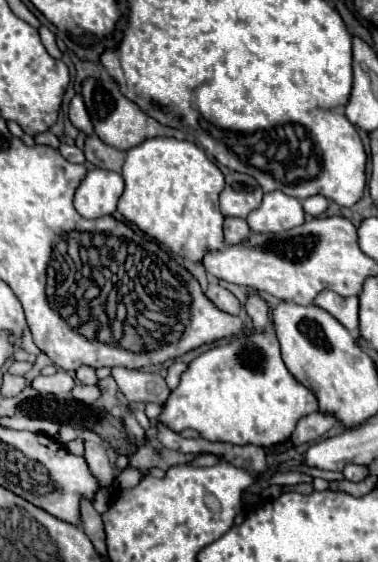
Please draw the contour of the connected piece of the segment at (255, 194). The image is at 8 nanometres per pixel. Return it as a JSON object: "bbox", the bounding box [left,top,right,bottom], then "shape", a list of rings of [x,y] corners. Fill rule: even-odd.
{"bbox":[219,171,263,219],"shape":[[[231,171],[225,177],[225,189],[219,195],[221,213],[225,217],[247,219],[247,215],[261,205],[261,199],[263,189],[251,175]]]}

